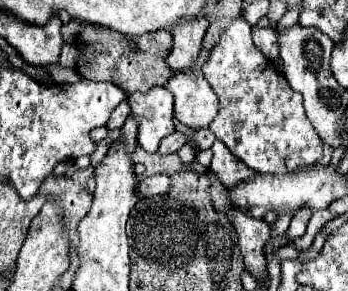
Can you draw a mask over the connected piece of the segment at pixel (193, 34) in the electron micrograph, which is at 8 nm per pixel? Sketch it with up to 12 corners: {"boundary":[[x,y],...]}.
{"boundary":[[182,21],[172,29],[166,63],[172,71],[196,63],[208,21]]}

